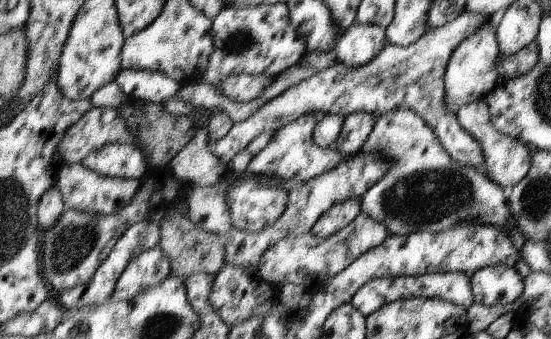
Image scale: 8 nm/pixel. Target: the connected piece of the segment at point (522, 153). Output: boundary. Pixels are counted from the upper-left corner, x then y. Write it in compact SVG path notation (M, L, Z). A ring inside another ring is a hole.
M479 98L478 101L465 104L455 116L457 121L460 122L460 126L480 142L486 158L484 162L485 172L494 184L499 185L501 188L506 186L516 187L517 184L521 183L521 180L525 179L525 176L528 176L532 168L529 148L519 140L498 132L491 125L490 113L485 100Z

